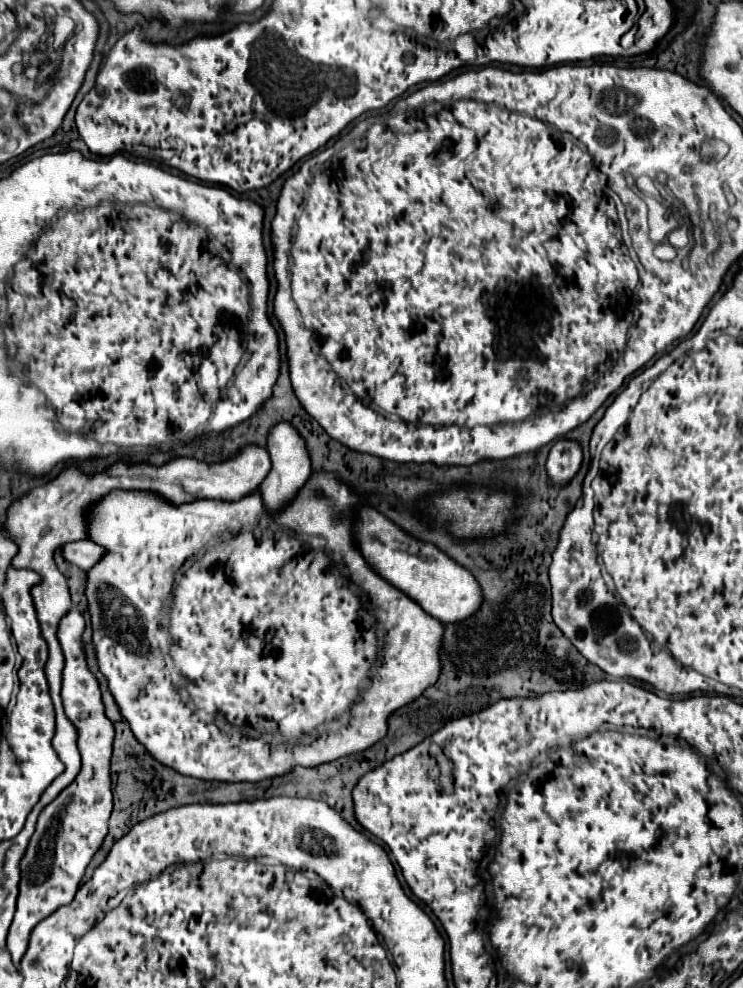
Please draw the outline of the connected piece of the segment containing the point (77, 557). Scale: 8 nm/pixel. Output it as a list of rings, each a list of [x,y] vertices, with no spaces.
[[[81,539],[81,541],[73,541],[73,543],[63,545],[65,561],[77,565],[83,571],[93,567],[93,563],[97,563],[97,559],[101,559],[101,555],[103,555],[103,547],[97,547],[89,539]]]

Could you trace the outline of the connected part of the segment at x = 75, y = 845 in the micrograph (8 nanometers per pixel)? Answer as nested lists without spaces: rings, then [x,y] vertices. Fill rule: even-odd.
[[[73,609],[63,615],[57,627],[57,639],[65,655],[63,667],[63,707],[67,719],[77,729],[77,747],[83,759],[81,771],[71,785],[67,785],[39,815],[37,829],[29,841],[25,857],[21,859],[21,881],[17,897],[17,913],[7,935],[7,951],[13,957],[13,963],[19,967],[21,957],[27,951],[29,935],[33,927],[49,917],[61,905],[69,905],[81,879],[85,867],[89,865],[95,851],[101,847],[107,835],[107,821],[113,807],[109,761],[113,745],[113,725],[103,713],[99,683],[93,673],[87,669],[81,633],[85,629],[83,615]]]

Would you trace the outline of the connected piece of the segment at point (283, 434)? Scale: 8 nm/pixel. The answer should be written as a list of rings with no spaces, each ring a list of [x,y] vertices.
[[[281,421],[281,423],[271,427],[271,431],[267,435],[267,451],[269,451],[269,457],[271,457],[271,471],[263,479],[259,491],[263,493],[265,509],[267,511],[279,511],[297,495],[297,491],[309,479],[311,459],[309,459],[307,447],[305,447],[305,439],[299,435],[297,427],[291,425],[289,421]]]

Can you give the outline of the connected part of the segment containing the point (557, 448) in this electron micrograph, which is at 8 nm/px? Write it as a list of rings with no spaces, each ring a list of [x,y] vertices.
[[[565,439],[557,441],[551,447],[547,463],[545,463],[547,481],[553,487],[565,487],[579,471],[581,459],[583,459],[581,447],[575,441],[565,441]]]

